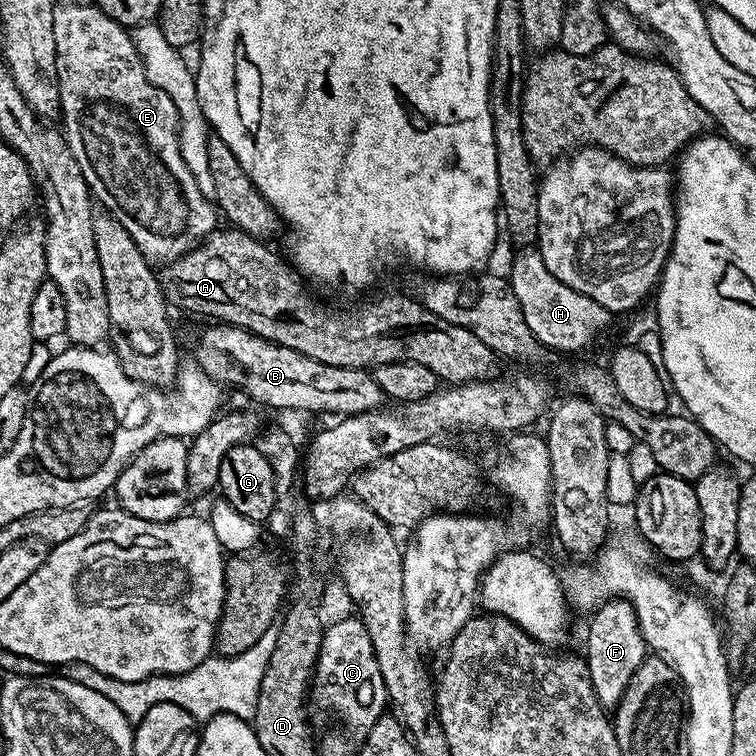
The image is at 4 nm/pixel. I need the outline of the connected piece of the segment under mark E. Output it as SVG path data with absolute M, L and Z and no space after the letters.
M75 2L69 4L61 3L54 14L54 50L56 51L56 61L58 62L58 82L60 83L60 111L62 113L63 131L66 133L66 139L74 158L78 158L78 166L82 166L82 178L86 178L88 191L92 193L97 201L100 200L105 209L112 213L112 216L118 220L132 235L138 250L141 251L145 259L156 266L167 266L173 260L186 255L192 251L197 244L203 241L204 237L211 236L217 231L218 212L214 207L213 201L207 200L198 190L198 182L194 174L190 174L190 166L182 159L182 150L180 149L180 119L178 110L166 94L158 86L146 78L146 70L142 58L138 58L138 50L134 46L129 29L120 25L118 22L103 13L100 7L88 5L78 5Z

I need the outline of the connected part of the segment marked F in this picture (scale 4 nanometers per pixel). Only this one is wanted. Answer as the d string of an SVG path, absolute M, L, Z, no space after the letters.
M613 598L601 604L595 612L591 613L588 624L588 669L590 682L594 686L594 694L605 710L614 710L620 704L630 678L634 678L634 670L642 666L646 658L646 645L638 618L634 614L634 606L623 598Z

